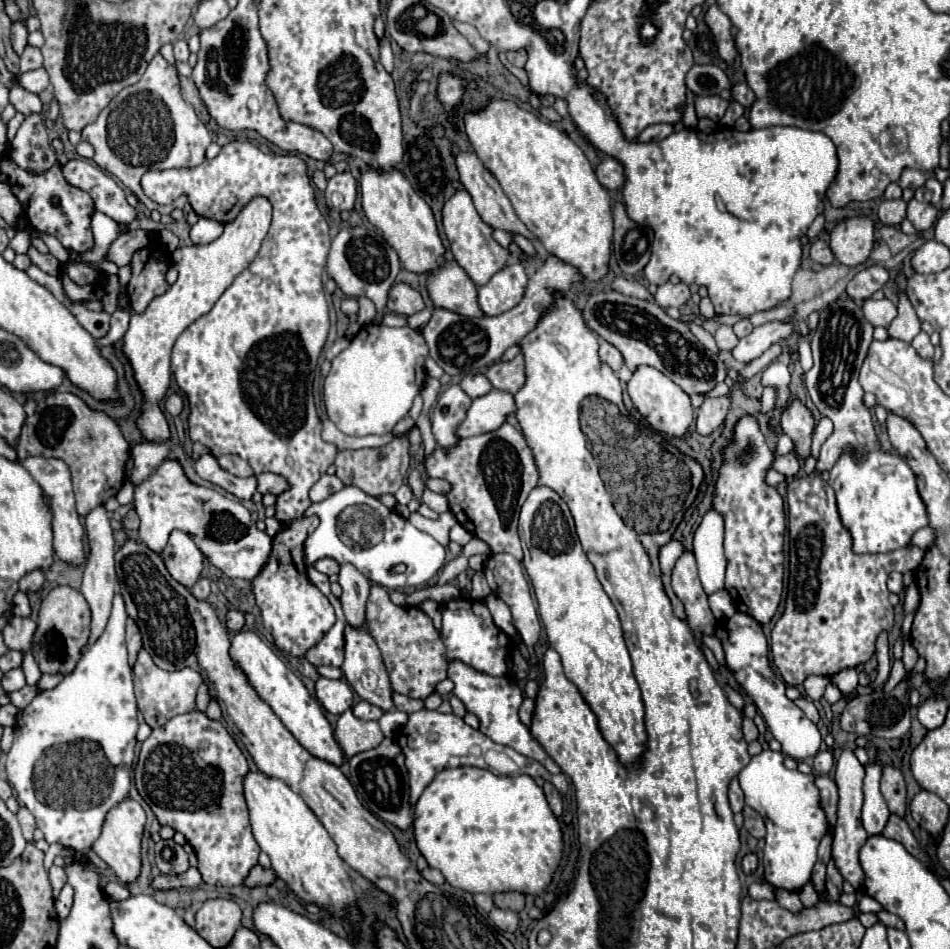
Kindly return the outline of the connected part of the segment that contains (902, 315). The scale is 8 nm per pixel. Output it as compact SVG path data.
M899 274L897 276L897 284L899 284L899 296L901 296L901 302L899 302L899 314L897 318L891 322L891 326L887 328L889 336L891 338L897 338L897 340L903 340L903 342L911 342L919 332L921 332L921 322L911 306L911 302L907 300L907 296L903 294L903 288L905 288L905 276Z

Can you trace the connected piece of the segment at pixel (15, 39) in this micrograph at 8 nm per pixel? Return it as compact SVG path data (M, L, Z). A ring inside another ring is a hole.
M17 20L13 22L11 26L11 44L13 44L13 50L21 56L23 54L23 48L27 46L27 26L23 20Z

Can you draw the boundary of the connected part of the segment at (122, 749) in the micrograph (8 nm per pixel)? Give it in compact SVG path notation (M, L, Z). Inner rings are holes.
M115 594L113 612L99 640L83 652L83 658L61 684L39 692L33 702L21 712L15 724L15 742L7 754L7 780L17 792L19 804L25 804L35 816L37 828L49 844L73 848L77 854L87 854L101 834L101 826L109 808L119 804L129 794L131 766L135 758L137 734L137 704L133 694L133 672L127 664L125 648L125 604L121 594Z

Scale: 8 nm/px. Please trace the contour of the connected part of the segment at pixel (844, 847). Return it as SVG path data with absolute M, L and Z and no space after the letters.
M845 748L837 760L835 766L835 782L839 788L839 802L837 802L837 826L835 826L835 836L833 836L833 860L843 874L843 878L855 888L863 888L865 872L859 864L859 848L867 840L867 832L861 826L861 806L863 806L863 778L865 778L865 768L853 754L853 750Z

